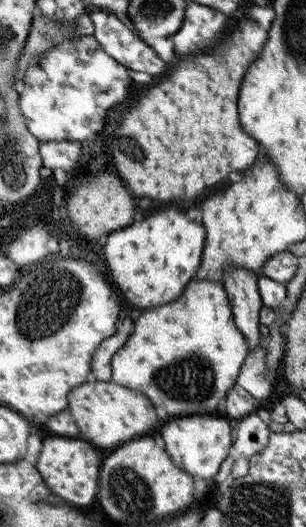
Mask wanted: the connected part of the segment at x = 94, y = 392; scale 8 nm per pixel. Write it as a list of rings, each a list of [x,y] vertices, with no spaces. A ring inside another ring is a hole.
[[[111,380],[79,384],[69,390],[67,402],[69,412],[83,438],[87,438],[93,446],[99,448],[117,448],[128,440],[143,436],[143,430],[155,430],[162,422],[155,415],[155,406],[143,394],[133,392]]]

